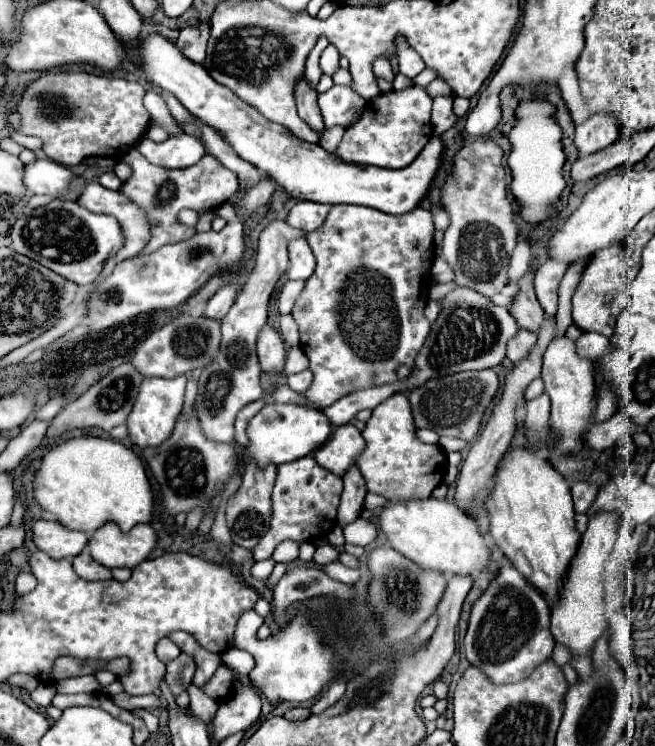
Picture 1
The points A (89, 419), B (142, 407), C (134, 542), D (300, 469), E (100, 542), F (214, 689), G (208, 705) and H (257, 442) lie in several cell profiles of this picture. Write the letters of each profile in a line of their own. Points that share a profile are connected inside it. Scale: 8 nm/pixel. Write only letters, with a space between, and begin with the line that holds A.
A
B
C E
D
F
G
H

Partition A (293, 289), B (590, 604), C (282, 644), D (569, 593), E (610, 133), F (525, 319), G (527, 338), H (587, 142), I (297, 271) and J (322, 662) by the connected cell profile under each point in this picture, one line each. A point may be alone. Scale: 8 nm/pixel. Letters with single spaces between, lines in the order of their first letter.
A
B D
C J
E H
F
G
I

